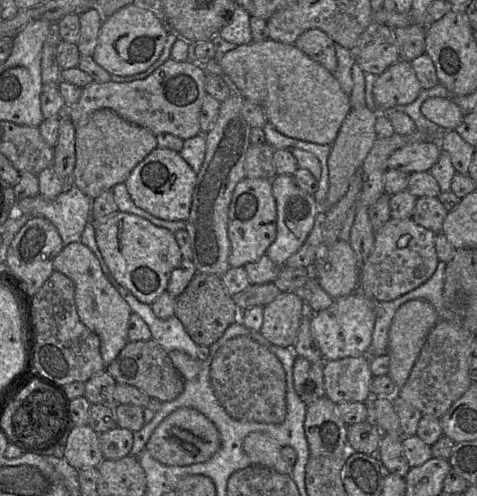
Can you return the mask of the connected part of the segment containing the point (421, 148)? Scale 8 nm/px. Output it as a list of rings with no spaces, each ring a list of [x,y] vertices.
[[[436,140],[416,141],[394,151],[387,160],[387,170],[405,173],[429,172],[442,149]]]

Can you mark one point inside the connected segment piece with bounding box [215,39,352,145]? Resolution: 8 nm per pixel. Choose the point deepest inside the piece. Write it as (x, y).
(301, 99)

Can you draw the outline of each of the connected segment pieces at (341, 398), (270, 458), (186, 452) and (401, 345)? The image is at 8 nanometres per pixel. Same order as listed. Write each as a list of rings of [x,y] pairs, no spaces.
[[[366,355],[325,361],[324,393],[334,404],[370,401],[373,376]]]
[[[251,432],[243,440],[242,450],[251,465],[259,465],[275,470],[280,474],[291,476],[290,467],[281,455],[281,447],[270,436],[261,432]]]
[[[177,408],[155,428],[145,450],[165,465],[191,465],[208,461],[220,448],[220,435],[215,425],[194,408]]]
[[[422,299],[408,301],[396,311],[388,332],[389,370],[387,376],[398,389],[406,383],[429,331],[438,321],[439,317],[433,306]]]

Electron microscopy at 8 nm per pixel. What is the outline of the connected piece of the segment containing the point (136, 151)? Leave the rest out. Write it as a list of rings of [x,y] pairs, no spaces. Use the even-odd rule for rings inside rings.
[[[108,108],[92,112],[85,122],[75,126],[75,129],[74,185],[91,199],[96,198],[103,191],[111,190],[116,184],[125,182],[133,168],[158,147],[156,135],[150,130],[124,120]]]

